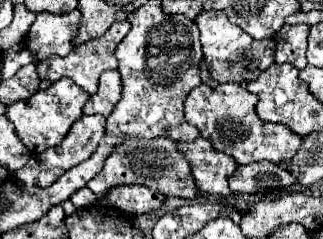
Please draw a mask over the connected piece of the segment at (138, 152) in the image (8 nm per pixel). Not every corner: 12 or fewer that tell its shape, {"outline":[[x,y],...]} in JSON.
{"outline":[[169,138],[127,140],[87,188],[143,184],[195,198],[191,168]]}

